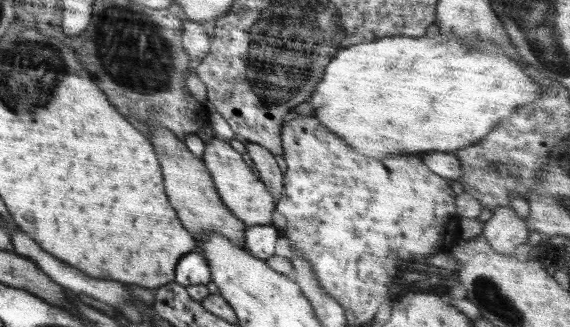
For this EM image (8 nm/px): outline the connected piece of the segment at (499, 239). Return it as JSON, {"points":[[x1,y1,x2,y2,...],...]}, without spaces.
{"points":[[500,206,486,223,481,235,498,254,514,254,519,244,527,242,530,230,527,220,516,214,512,207]]}

